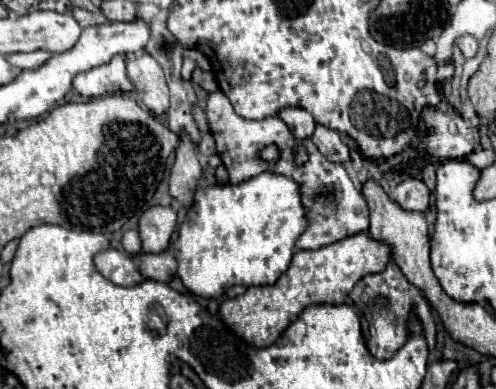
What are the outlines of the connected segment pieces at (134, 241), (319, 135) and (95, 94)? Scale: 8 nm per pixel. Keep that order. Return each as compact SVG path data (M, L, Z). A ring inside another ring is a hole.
M127 230L127 232L123 234L121 244L123 244L125 252L131 254L131 256L135 256L135 254L141 252L141 244L139 244L139 234L137 234L137 230Z
M317 124L311 140L319 148L319 152L323 156L327 156L327 160L339 162L339 164L347 164L349 162L349 148L343 144L339 132L335 132L335 130L327 128L327 126Z
M117 54L111 62L81 72L73 78L73 88L83 98L99 98L117 92L131 92L133 84L125 74L125 56Z

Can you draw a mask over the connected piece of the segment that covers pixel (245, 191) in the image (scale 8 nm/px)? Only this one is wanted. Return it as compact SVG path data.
M261 172L241 184L199 188L173 244L177 276L191 294L201 298L219 298L235 284L275 284L289 268L295 242L307 226L309 218L301 202L301 186L289 176Z

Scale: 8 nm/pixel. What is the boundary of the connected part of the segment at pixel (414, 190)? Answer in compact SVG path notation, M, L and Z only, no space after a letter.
M409 178L403 180L393 192L391 198L403 208L403 210L421 210L425 212L429 206L429 196L427 196L427 186L423 180Z

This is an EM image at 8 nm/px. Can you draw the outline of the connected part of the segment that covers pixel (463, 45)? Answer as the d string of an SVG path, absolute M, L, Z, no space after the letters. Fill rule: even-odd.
M469 34L461 36L461 38L457 40L457 46L461 48L461 52L463 52L465 58L471 58L471 56L477 54L477 40L475 40L473 36L469 36Z

